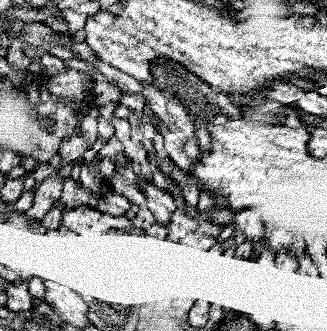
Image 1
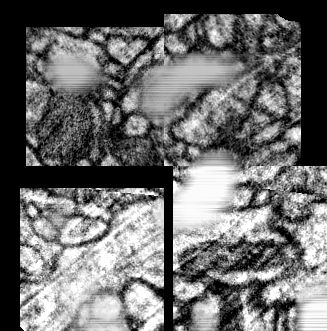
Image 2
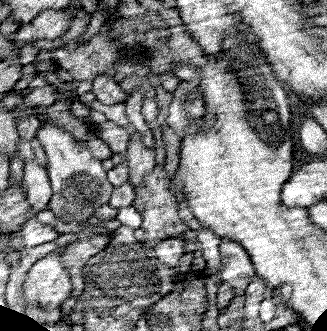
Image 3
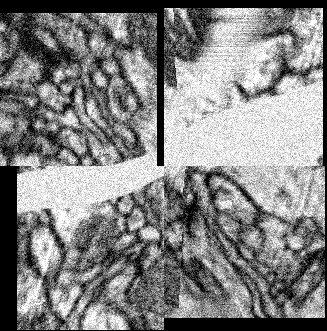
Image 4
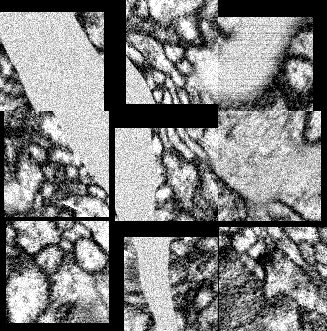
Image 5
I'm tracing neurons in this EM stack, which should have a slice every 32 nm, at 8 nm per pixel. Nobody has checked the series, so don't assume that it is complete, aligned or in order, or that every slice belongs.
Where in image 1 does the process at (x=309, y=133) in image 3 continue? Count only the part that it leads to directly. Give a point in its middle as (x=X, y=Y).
(x=311, y=102)

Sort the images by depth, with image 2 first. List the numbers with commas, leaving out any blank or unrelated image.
2, 5, 4, 3, 1

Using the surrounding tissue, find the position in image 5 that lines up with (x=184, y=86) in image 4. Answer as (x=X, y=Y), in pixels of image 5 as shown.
(x=245, y=135)

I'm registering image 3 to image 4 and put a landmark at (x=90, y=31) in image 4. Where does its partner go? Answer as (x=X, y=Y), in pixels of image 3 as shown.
(x=176, y=33)

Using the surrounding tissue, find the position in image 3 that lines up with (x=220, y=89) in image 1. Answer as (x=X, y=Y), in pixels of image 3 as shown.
(x=281, y=85)

